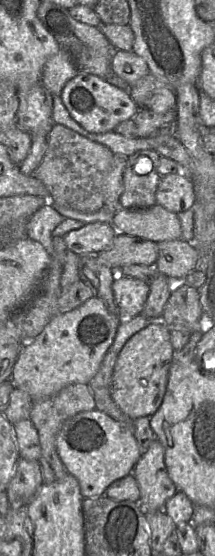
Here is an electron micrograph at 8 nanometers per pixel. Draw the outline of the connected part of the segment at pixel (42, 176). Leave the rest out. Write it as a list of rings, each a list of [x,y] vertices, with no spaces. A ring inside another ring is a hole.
[[[54,124],[43,159],[32,176],[44,184],[49,192],[48,201],[53,206],[67,207],[83,213],[96,212],[104,204],[104,180],[114,155],[106,146],[91,141],[64,125]]]

